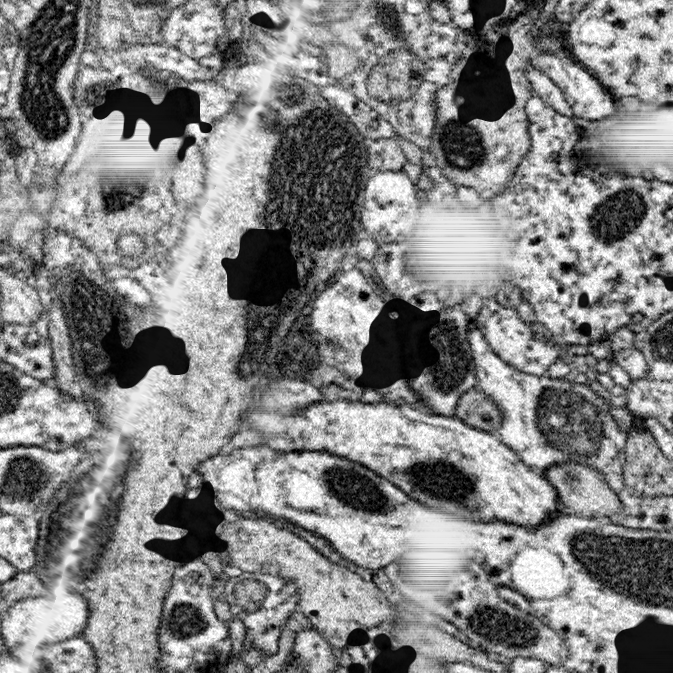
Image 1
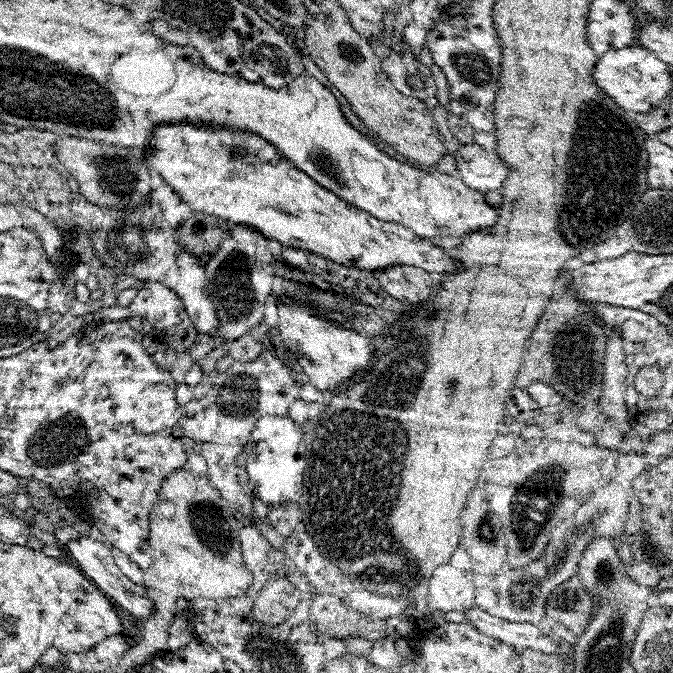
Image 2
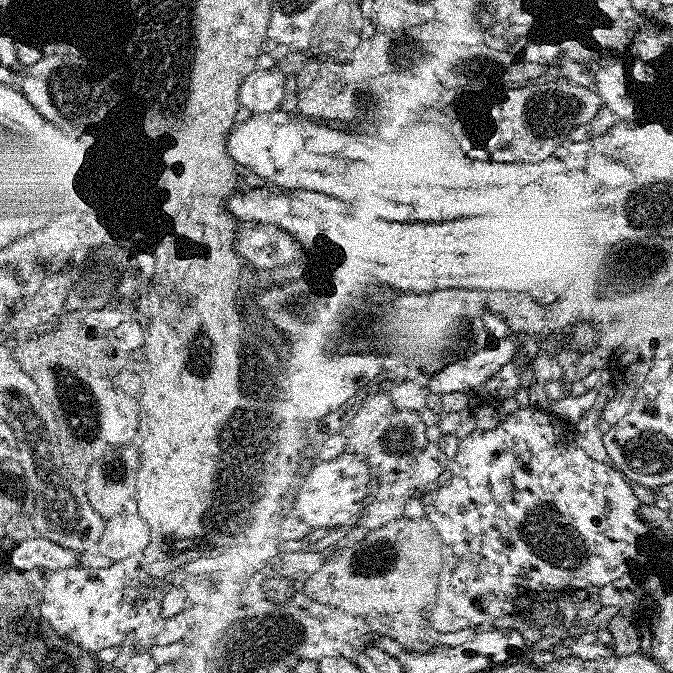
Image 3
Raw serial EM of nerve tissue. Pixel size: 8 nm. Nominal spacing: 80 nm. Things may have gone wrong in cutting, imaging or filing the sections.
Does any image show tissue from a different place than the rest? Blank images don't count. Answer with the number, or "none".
none

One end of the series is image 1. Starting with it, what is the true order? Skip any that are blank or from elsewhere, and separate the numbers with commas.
1, 2, 3

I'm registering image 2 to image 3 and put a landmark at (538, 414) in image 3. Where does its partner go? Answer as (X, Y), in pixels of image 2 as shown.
(121, 327)

